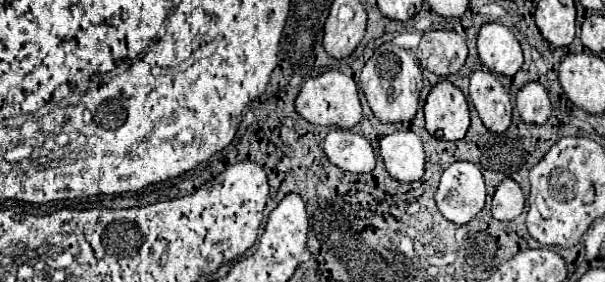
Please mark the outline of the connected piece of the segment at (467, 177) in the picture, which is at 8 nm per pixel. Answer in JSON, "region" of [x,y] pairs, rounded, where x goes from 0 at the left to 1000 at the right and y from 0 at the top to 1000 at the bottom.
{"region":[[[747,578],[727,628],[717,713],[724,748],[754,798],[770,798],[797,741],[803,706],[800,628],[783,578]]]}

